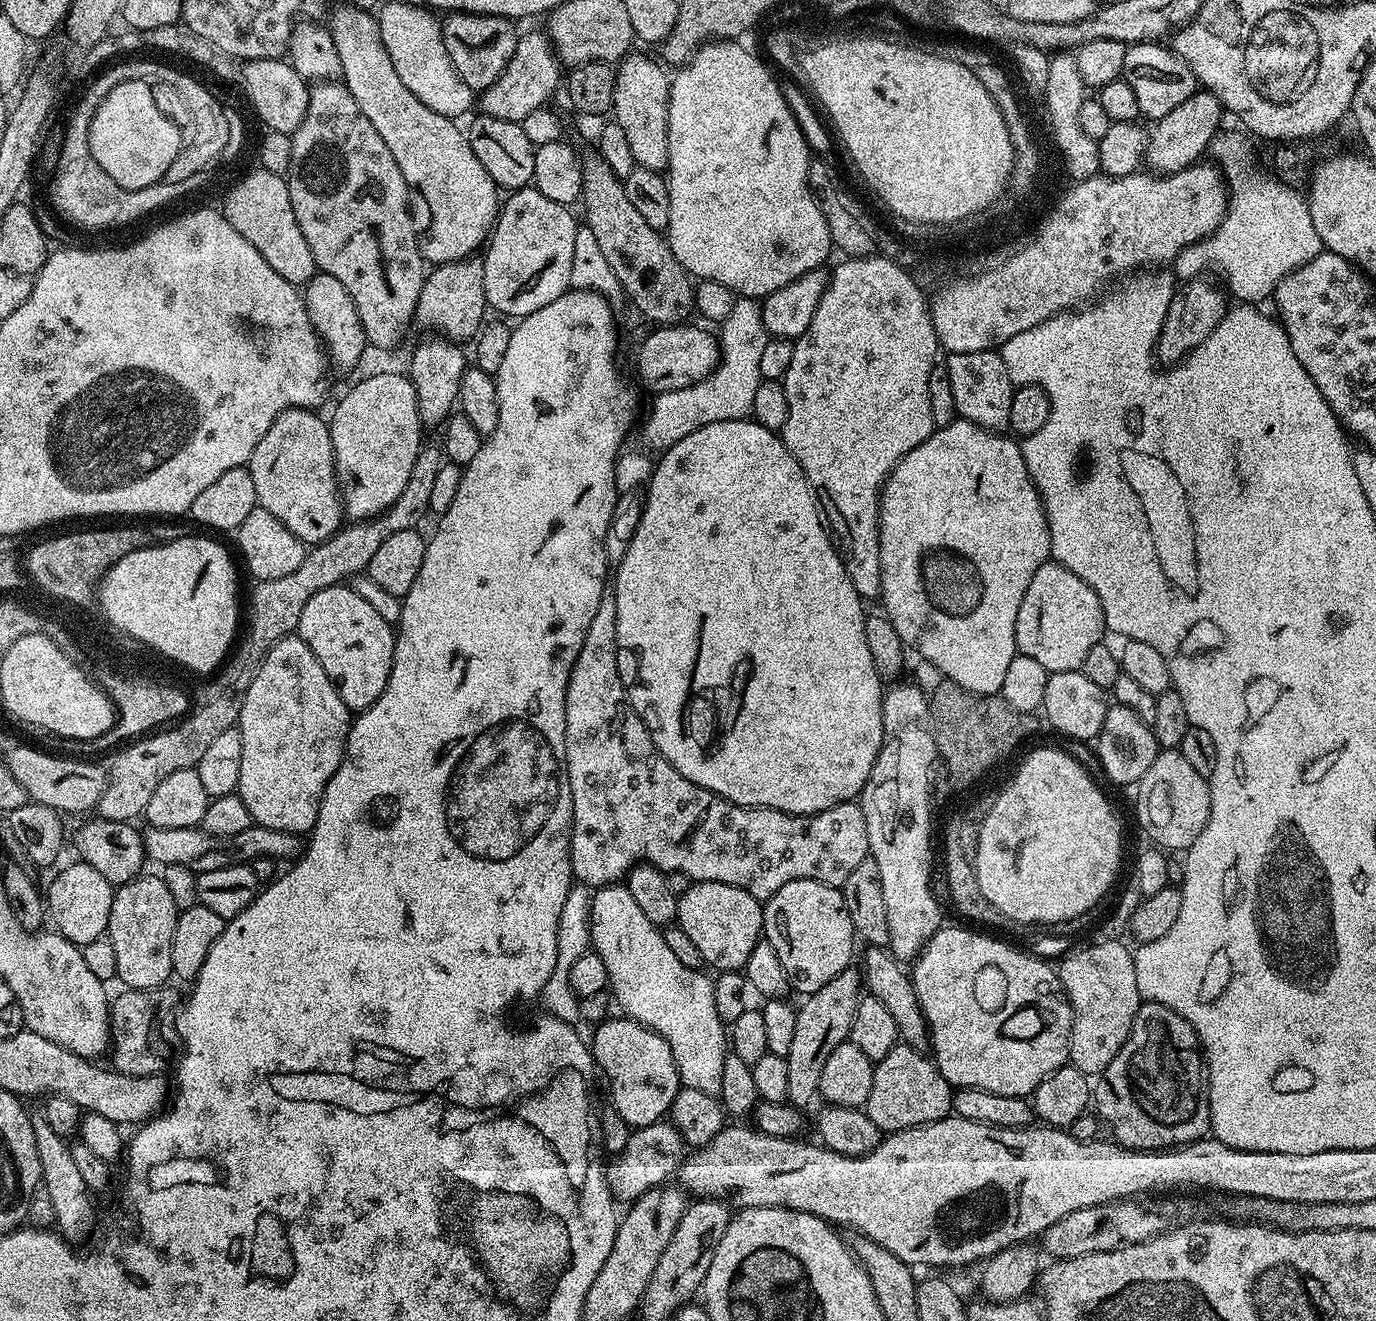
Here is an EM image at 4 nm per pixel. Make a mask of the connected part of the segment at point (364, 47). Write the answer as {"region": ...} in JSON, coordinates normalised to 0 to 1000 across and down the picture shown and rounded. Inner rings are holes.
{"region":[[[251,5],[251,6],[242,5],[240,9],[241,12],[241,18],[240,17],[240,23],[243,29],[243,35],[246,37],[246,44],[249,44],[249,53],[247,58],[249,63],[253,64],[254,71],[257,71],[257,77],[260,77],[260,83],[263,83],[263,86],[266,86],[266,89],[269,89],[269,95],[272,95],[272,98],[275,98],[275,102],[278,104],[278,107],[281,107],[281,111],[283,111],[283,117],[286,117],[286,123],[289,123],[289,129],[292,129],[292,132],[295,135],[297,143],[305,145],[305,148],[308,151],[308,154],[311,157],[311,173],[307,173],[307,178],[305,179],[305,192],[308,193],[309,198],[312,201],[319,201],[321,200],[329,200],[331,197],[339,197],[341,194],[348,192],[352,187],[353,182],[357,179],[358,174],[360,171],[360,165],[363,162],[365,157],[365,148],[362,145],[360,139],[356,135],[356,132],[353,132],[350,123],[347,123],[347,120],[344,117],[344,114],[342,111],[340,104],[336,96],[334,97],[332,92],[328,88],[322,88],[315,83],[313,83],[313,80],[310,80],[310,77],[307,77],[304,74],[301,74],[301,71],[298,71],[298,68],[295,68],[295,62],[292,62],[292,59],[289,59],[289,53],[286,53],[286,47],[283,47],[283,41],[281,38],[281,35],[278,32],[278,23],[276,22],[275,14],[270,8],[264,6],[257,6]]]}

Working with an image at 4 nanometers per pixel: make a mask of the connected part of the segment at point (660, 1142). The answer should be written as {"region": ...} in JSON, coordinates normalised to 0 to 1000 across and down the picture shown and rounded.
{"region":[[[480,849],[461,855],[457,859],[453,871],[445,877],[448,879],[442,884],[441,902],[444,902],[448,909],[461,909],[474,899],[478,899],[483,896],[486,893],[485,889],[492,886],[498,874],[497,862],[488,850]]]}

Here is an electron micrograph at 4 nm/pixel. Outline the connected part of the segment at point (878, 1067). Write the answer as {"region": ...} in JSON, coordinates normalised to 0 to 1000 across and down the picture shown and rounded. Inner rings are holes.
{"region":[[[652,789],[647,798],[644,798],[644,801],[636,803],[635,819],[632,821],[629,841],[632,849],[635,849],[640,858],[648,858],[682,849],[688,847],[692,842],[693,824],[688,819],[688,816],[685,816],[680,805],[672,799],[669,794]]]}

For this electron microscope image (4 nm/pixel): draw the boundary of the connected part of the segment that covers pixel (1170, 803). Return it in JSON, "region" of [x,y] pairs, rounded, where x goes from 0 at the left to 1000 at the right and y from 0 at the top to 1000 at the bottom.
{"region":[[[856,568],[841,569],[836,583],[833,583],[826,598],[826,621],[838,640],[846,643],[862,643],[868,634],[874,631],[876,619],[879,619],[878,590],[871,586],[871,583],[868,583]]]}

